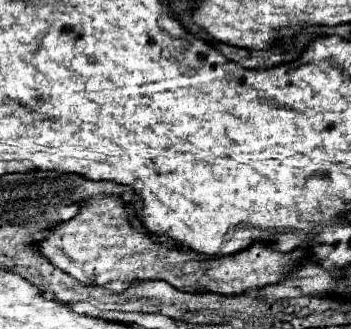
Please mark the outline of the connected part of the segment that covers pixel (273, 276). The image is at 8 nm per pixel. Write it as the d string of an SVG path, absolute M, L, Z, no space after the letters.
M116 195L92 197L84 207L80 207L76 217L72 217L66 223L58 223L54 227L52 235L48 239L40 241L38 247L40 247L40 253L54 267L72 275L80 283L102 285L102 287L116 291L116 293L124 291L128 287L128 283L132 283L136 279L164 279L182 291L214 291L214 293L222 293L222 295L238 295L238 293L246 293L252 289L260 289L260 287L270 285L270 283L278 283L284 275L294 271L306 255L306 251L302 251L302 249L294 249L290 253L280 253L280 251L274 251L276 243L262 241L262 243L252 243L252 247L246 247L246 249L232 253L232 255L194 261L192 249L186 249L186 247L170 249L170 247L158 243L152 235L148 235L148 231L144 231L142 227L134 227L132 225L134 219L136 219L134 207L126 201L122 201L122 197L116 197Z

